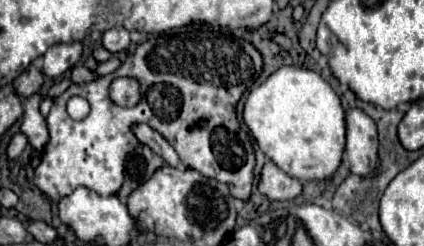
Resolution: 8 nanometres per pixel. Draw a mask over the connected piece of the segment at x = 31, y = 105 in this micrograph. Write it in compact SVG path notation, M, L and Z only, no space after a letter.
M40 94L26 98L24 116L22 116L22 122L20 122L20 132L26 134L32 148L42 152L44 144L48 142L48 128L46 128L44 116L38 110L38 104L40 104Z

